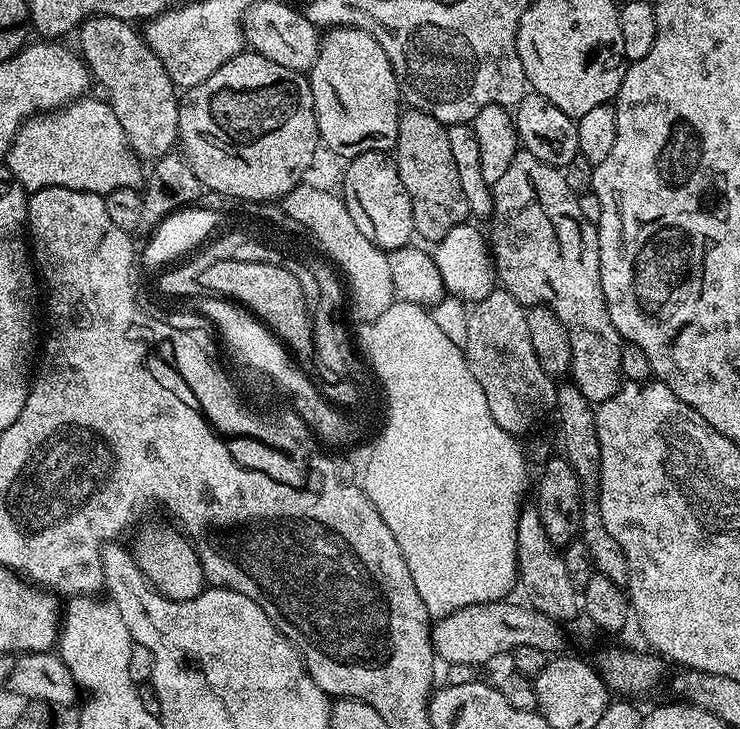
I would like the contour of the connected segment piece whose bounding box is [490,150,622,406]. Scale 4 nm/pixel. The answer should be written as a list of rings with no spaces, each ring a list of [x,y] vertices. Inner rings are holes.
[[[523,150],[517,152],[514,162],[510,162],[502,178],[492,185],[490,223],[491,256],[503,291],[510,293],[519,304],[547,306],[554,310],[570,342],[571,383],[594,406],[611,398],[622,383],[622,341],[618,330],[614,330],[614,322],[610,322],[610,310],[606,310],[606,298],[602,294],[596,224],[588,220],[586,214],[582,214],[580,196],[567,186],[563,171],[534,158],[534,154]]]

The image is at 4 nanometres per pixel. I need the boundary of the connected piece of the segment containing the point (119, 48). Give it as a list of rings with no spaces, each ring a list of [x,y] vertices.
[[[92,16],[78,29],[78,52],[88,65],[91,79],[95,83],[97,80],[104,84],[103,95],[114,114],[118,114],[118,122],[122,122],[122,130],[126,134],[132,155],[144,162],[155,162],[177,147],[180,139],[180,100],[178,89],[172,83],[166,66],[162,66],[158,54],[150,50],[143,35],[132,28],[135,27],[127,20]]]

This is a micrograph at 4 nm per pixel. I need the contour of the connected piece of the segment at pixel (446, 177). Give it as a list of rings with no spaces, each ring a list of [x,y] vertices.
[[[405,107],[398,122],[394,159],[398,178],[402,178],[402,186],[406,186],[410,194],[417,237],[437,242],[469,219],[466,194],[462,194],[462,185],[458,183],[458,166],[454,166],[454,157],[450,155],[448,130],[438,118],[417,108]]]

